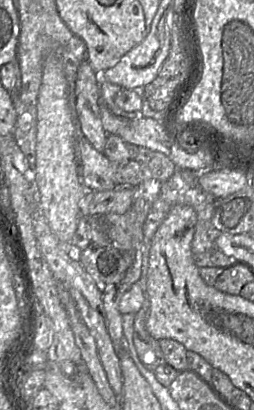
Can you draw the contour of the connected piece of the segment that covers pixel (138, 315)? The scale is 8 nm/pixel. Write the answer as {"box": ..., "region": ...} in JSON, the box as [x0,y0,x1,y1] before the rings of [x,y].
{"box":[132,299,166,371],"region":[[[145,299],[142,307],[135,313],[132,340],[140,361],[147,369],[154,371],[158,366],[166,364],[166,361],[159,341],[146,330],[149,308],[149,301]]]}

